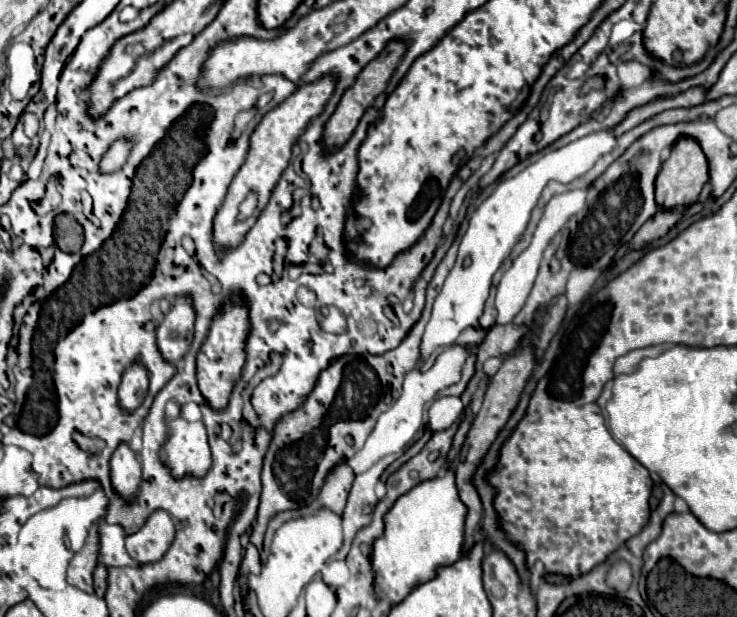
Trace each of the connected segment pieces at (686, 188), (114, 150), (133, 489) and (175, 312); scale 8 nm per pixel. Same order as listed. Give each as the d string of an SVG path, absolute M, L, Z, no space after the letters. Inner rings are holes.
M682 137L670 151L670 157L664 161L660 175L656 177L656 205L662 209L676 209L676 207L690 207L698 201L702 187L708 181L708 161L700 149L700 145L690 139Z
M116 139L110 149L104 153L102 161L100 161L100 173L116 173L120 171L120 167L126 163L128 155L132 149L132 141L128 139Z
M120 445L110 461L110 481L114 491L128 503L134 501L140 481L142 481L142 469L138 455L128 447Z
M178 297L172 311L156 329L156 345L160 355L176 365L192 345L194 309L188 297Z

